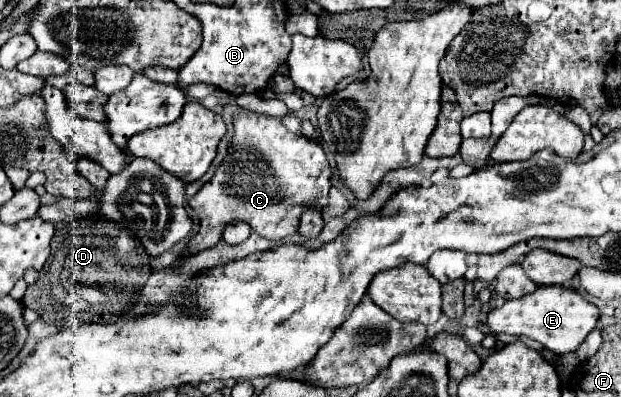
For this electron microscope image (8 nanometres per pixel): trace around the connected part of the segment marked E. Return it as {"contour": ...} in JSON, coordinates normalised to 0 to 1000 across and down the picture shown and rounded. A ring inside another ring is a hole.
{"contour":[[[870,720],[863,736],[831,756],[815,756],[783,796],[783,826],[802,846],[847,846],[870,861],[886,887],[905,897],[924,887],[963,811],[963,776],[937,751],[928,730],[908,720]]]}

